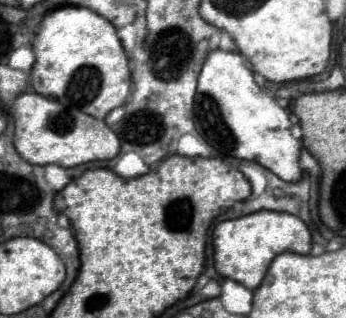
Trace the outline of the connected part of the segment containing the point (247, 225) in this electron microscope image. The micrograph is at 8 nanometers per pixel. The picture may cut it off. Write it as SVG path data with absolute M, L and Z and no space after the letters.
M256 211L238 219L222 221L214 229L214 267L220 277L232 279L236 283L242 283L248 289L256 289L272 259L284 251L306 255L310 253L312 237L306 227L306 223L292 215L292 213L278 213L278 211Z

